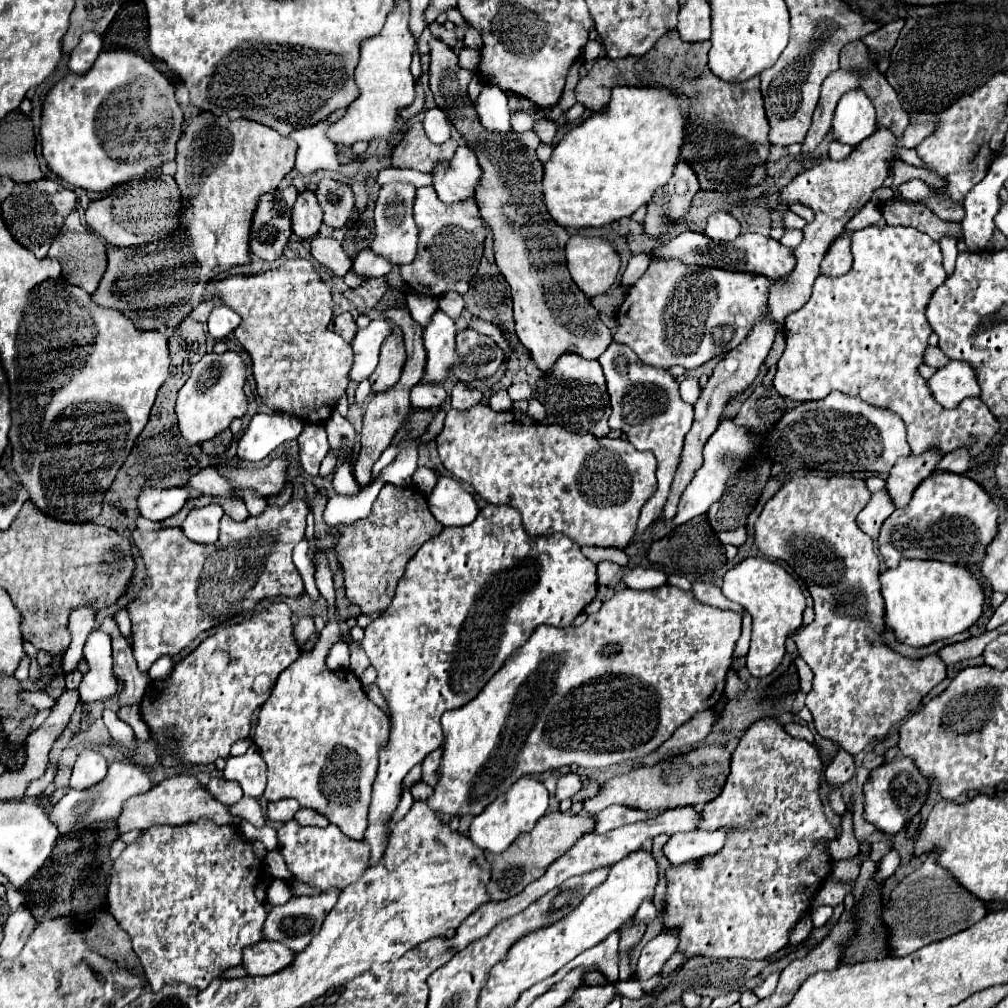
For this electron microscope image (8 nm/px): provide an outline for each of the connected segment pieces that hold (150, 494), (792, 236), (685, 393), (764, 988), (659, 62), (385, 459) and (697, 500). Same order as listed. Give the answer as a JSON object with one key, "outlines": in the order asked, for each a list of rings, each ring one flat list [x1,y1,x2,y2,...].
{"outlines":[[[146,487,138,497,142,517,152,521,164,521,174,517,190,501,188,489,150,489]],[[786,229,782,239,780,239,780,243,784,247,790,247,790,249,794,249,800,241,802,241,802,231,798,231,798,229]],[[684,379,682,383,680,383,680,397,686,401,686,403,696,403,696,399,698,399,698,395,700,395,700,387,698,387,698,379]],[[772,973,772,975,768,975,768,979,764,979,764,981,762,981,758,987,754,987,752,991,754,991,754,995,756,995,758,999,764,999,764,997,770,997,770,995,774,993,776,983,778,983,778,973]],[[668,31,662,35,654,47,642,57,624,57,618,61,612,59,598,59,590,73,580,79,576,85,576,101,582,103,590,111,600,111,610,101,610,93,616,85,636,85,636,87,666,87,684,91,688,97,688,121,686,121,686,143,682,143,680,159,690,163,692,171,700,181,700,189,704,191,736,191,742,187,762,185,766,181,766,159,770,155,770,141,768,141,768,119,764,113,764,101,760,95,760,77,748,79,744,83,728,83,718,79,706,65,706,57,710,51,710,41,704,43,686,43,678,37,678,31]],[[390,445,390,447,384,451,384,455,378,459,378,463,374,465,374,473,372,473,372,477,378,477,378,473,380,473,384,467,388,467,388,465,398,457,398,451,400,451,398,445]],[[724,419,718,427,718,435,712,435,704,447,704,465,696,471,694,479,688,483,686,491,682,493,680,503,678,503,678,511,672,519,672,527,678,527,678,525,706,513,710,509,710,505,722,497,728,477,734,475,740,469,740,465,750,455,756,455,758,451,760,451,760,445,758,445,758,441,754,441,752,433,748,433,744,427,734,425,732,419]]]}

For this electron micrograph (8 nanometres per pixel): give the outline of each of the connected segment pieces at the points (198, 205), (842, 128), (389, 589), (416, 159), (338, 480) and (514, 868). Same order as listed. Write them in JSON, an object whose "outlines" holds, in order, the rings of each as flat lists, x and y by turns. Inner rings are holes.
{"outlines":[[[208,111,186,121,178,141,178,171,174,175,186,209,176,231,158,243,130,247,130,251,142,251,142,259,134,259,134,267,124,269,124,259,122,265,118,261,118,249,108,249,108,271,98,291,92,293,94,303,122,311,140,331,156,329,170,341,174,329,204,301,210,279,230,267,250,263,250,223,258,207,258,197,278,189,280,181,294,169,296,149,298,145,292,139,256,121,232,121,226,115,216,117],[194,157,202,157,200,167,204,175,196,177,202,179,200,183,196,183,194,175,188,175],[180,269,188,269,186,275,190,277,182,279],[166,271,170,271,170,279,154,279,154,275]],[[848,91,834,113,834,139,846,145,858,145,876,131,876,113,864,91]],[[384,485,372,505,372,513,348,527,334,527,330,537,336,539,338,565,346,577,346,597,360,607,362,613,386,609,396,593,398,579,406,571,406,563,424,541,436,537,444,525,440,525,428,509,426,497,416,489,402,489]],[[414,121,406,131,402,143,392,153,392,165,398,169,416,169,422,173,430,173,432,167,440,161,452,159,458,143,448,139,442,145,434,145,422,127,422,121]],[[346,461,338,463,334,477,332,477,332,485,338,495,358,495,360,493,360,485,356,483,352,475,352,467,346,465]],[[546,813,534,831,530,835,520,835,518,843,510,847,510,851,504,851,502,855,490,855,486,853,486,859,492,861,492,881,488,885,488,891,492,895,492,901,504,901,524,891,526,885,536,881,544,875,546,867,554,863,564,851,568,851,582,835,592,833,596,827,596,815,570,815,570,813]]]}

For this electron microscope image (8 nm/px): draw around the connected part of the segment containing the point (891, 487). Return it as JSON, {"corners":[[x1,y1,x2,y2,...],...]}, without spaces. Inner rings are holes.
{"corners":[[926,451,924,455,908,455,898,459,898,463,892,467,888,479,886,479,886,491,896,507,906,507,912,499,912,493,916,487,926,479,936,463,942,459,942,455,934,451]]}

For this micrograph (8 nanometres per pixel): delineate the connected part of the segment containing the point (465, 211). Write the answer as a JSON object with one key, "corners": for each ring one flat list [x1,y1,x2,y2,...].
{"corners":[[430,185,418,187,414,201,414,221,420,227,418,253,410,265,402,267,402,279,422,295,442,297,448,291,464,295,468,291,470,279,474,277,474,265,478,265,482,259,482,245,486,237,476,201,464,199,462,203,446,205,438,199]]}

